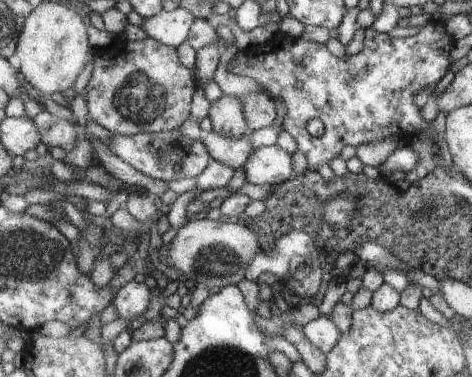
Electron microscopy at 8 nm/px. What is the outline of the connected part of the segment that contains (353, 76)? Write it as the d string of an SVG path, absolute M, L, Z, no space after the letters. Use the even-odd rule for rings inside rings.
M430 21L410 38L393 38L388 33L381 34L371 30L370 27L365 28L363 34L363 50L359 54L337 58L323 44L277 32L272 39L258 47L238 51L230 62L227 62L226 69L228 68L227 71L235 75L257 80L261 84L262 92L268 93L271 98L283 98L287 114L282 122L282 128L295 139L298 150L308 161L307 168L311 170L319 170L321 164L330 164L340 156L341 150L347 145L357 148L365 144L385 142L387 138L397 142L399 148L411 146L419 154L419 170L422 174L431 174L437 168L453 168L455 162L451 150L448 150L449 142L445 135L436 137L431 134L422 141L415 139L420 134L427 135L428 124L431 123L431 120L427 121L421 117L421 108L415 105L415 95L426 86L435 88L454 62L451 59L451 50L456 41L447 30L446 24ZM313 118L323 123L323 135L317 138L311 136L307 130L307 124ZM434 143L442 148L441 154L433 154L431 146Z

